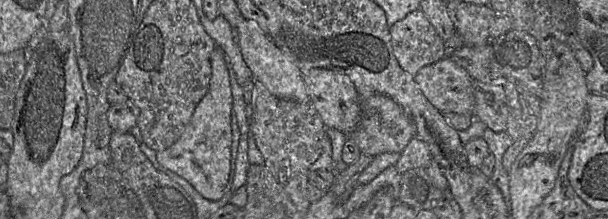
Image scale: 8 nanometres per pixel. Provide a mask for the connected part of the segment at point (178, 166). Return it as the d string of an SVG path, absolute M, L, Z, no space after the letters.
M217 48L212 52L211 66L212 75L208 91L197 105L189 124L185 128L179 140L164 151L157 152L156 158L161 166L190 182L204 198L216 201L223 196L230 173L232 155L233 98L228 62L221 49Z

